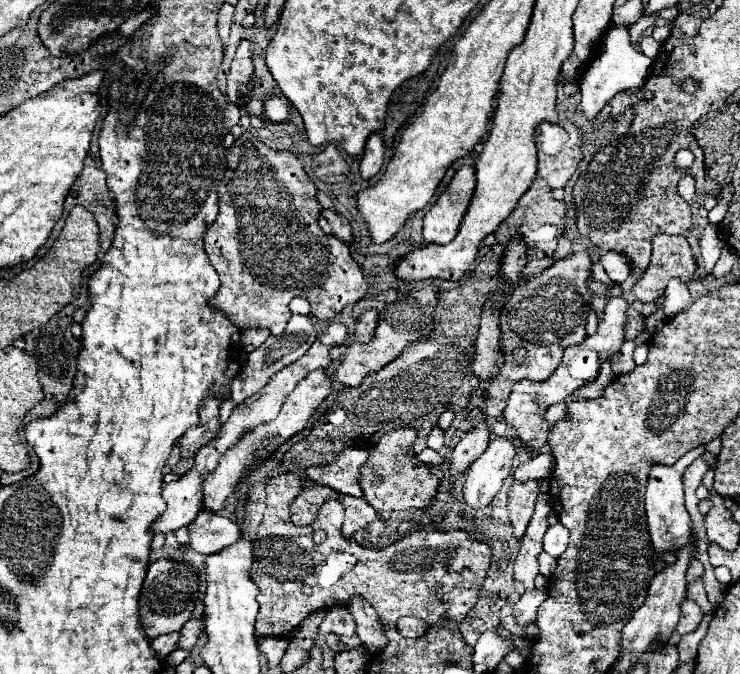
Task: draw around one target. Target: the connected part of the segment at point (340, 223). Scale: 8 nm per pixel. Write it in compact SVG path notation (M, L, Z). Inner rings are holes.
M323 208L323 212L321 212L321 216L329 222L329 226L331 226L331 232L339 238L339 240L343 240L343 242L351 242L351 224L349 224L349 220L345 218L345 216L341 216L339 212L335 212L335 210L325 210Z

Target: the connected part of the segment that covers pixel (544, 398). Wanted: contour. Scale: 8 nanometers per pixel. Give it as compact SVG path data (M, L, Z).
M621 296L611 298L605 306L605 314L599 320L599 328L593 336L587 336L581 344L577 346L569 346L563 354L563 360L559 364L559 368L545 380L545 382L531 382L531 380L519 380L517 384L513 384L507 408L503 412L503 418L507 424L511 424L517 430L519 440L527 446L529 452L541 450L547 444L547 436L549 436L549 428L545 422L545 410L551 404L563 402L575 388L587 384L589 380L597 378L599 366L603 360L611 358L613 354L619 352L619 346L625 340L625 310L627 310L629 302L623 300Z

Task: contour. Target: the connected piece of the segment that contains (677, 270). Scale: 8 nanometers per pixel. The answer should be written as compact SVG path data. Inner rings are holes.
M657 234L653 236L651 262L641 280L633 286L633 296L641 302L657 302L671 278L689 284L693 280L695 268L695 256L683 236Z

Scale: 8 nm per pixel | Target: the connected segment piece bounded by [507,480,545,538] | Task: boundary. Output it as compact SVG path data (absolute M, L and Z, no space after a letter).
M529 480L529 482L513 482L511 490L509 490L509 500L507 500L507 510L509 510L509 518L513 524L513 534L517 538L523 538L525 528L533 516L533 508L535 508L535 500L541 494L539 486L545 480Z

